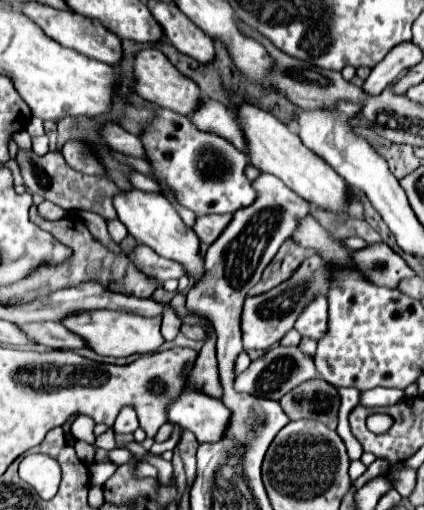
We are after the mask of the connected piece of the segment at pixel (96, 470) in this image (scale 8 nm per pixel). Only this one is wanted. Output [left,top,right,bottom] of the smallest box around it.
[90,462,116,486]

